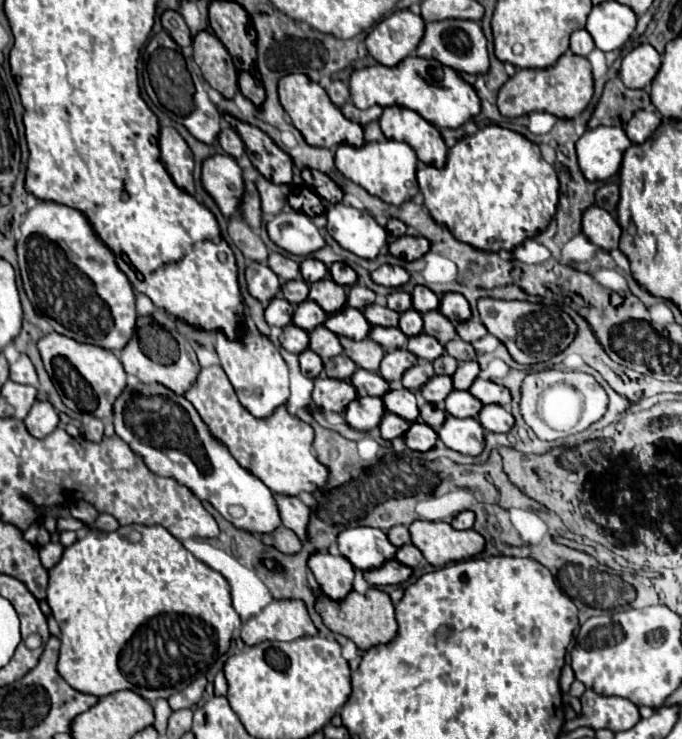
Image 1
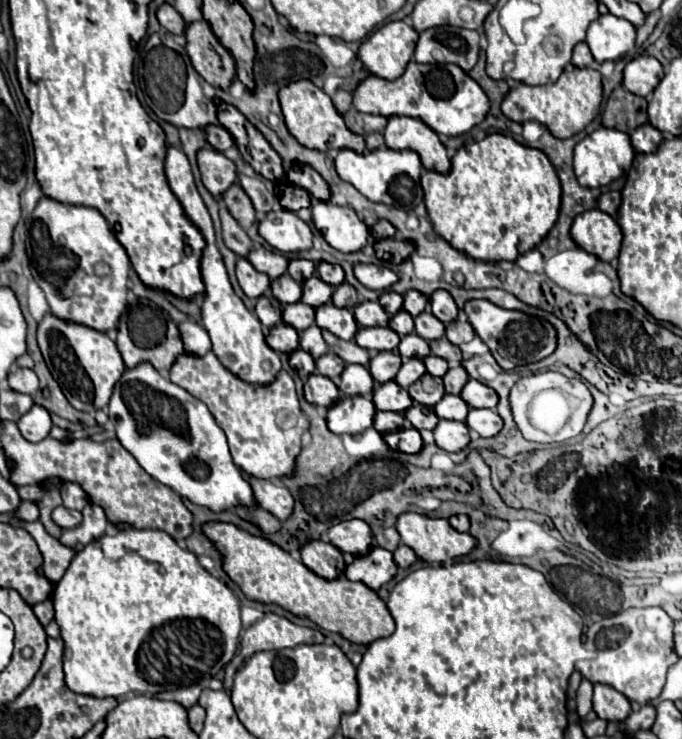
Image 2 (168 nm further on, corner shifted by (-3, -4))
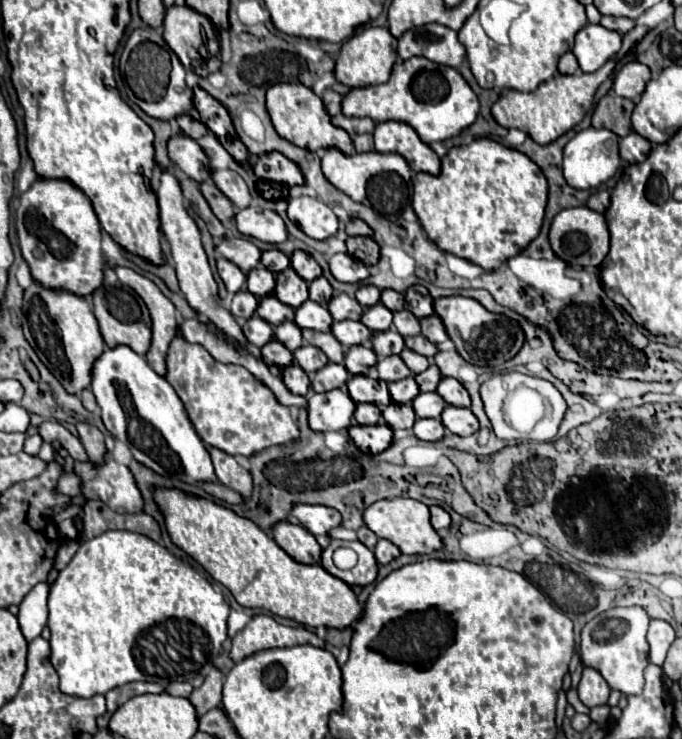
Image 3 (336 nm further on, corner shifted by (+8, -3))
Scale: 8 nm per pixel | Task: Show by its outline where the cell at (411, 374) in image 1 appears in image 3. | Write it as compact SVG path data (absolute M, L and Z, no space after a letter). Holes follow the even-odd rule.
M391 355L391 357L383 357L377 361L375 365L377 369L377 375L381 381L399 381L399 379L405 379L411 375L411 369L401 361L399 355Z

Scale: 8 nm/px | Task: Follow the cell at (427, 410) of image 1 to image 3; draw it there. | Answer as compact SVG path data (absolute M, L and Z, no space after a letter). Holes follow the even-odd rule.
M389 403L383 409L383 419L391 429L411 429L415 423L415 413L409 403L407 405Z

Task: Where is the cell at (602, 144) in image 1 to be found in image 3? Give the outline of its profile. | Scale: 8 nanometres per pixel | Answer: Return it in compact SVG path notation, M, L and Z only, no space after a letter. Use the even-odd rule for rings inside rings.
M589 127L589 129L579 131L563 149L563 173L565 173L567 183L573 189L591 189L611 179L621 165L617 141L619 137L609 129Z

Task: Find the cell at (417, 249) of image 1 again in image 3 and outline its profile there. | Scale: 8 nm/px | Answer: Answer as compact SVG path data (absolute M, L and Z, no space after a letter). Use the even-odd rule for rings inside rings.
M349 237L345 245L347 245L347 253L359 259L361 263L365 263L367 267L379 261L379 245L371 237Z

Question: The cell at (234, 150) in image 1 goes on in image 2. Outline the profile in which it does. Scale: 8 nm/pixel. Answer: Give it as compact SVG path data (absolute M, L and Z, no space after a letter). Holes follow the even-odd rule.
M206 126L206 134L208 134L210 146L216 148L218 152L226 152L228 148L234 146L232 136L230 136L228 130L224 130L222 126Z

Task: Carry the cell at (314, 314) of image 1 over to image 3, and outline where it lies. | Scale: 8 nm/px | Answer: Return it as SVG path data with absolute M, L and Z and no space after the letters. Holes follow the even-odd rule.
M269 295L269 297L263 297L259 301L259 307L257 307L257 315L267 321L271 327L277 327L279 323L283 321L293 321L295 317L295 309L281 303L277 297Z

